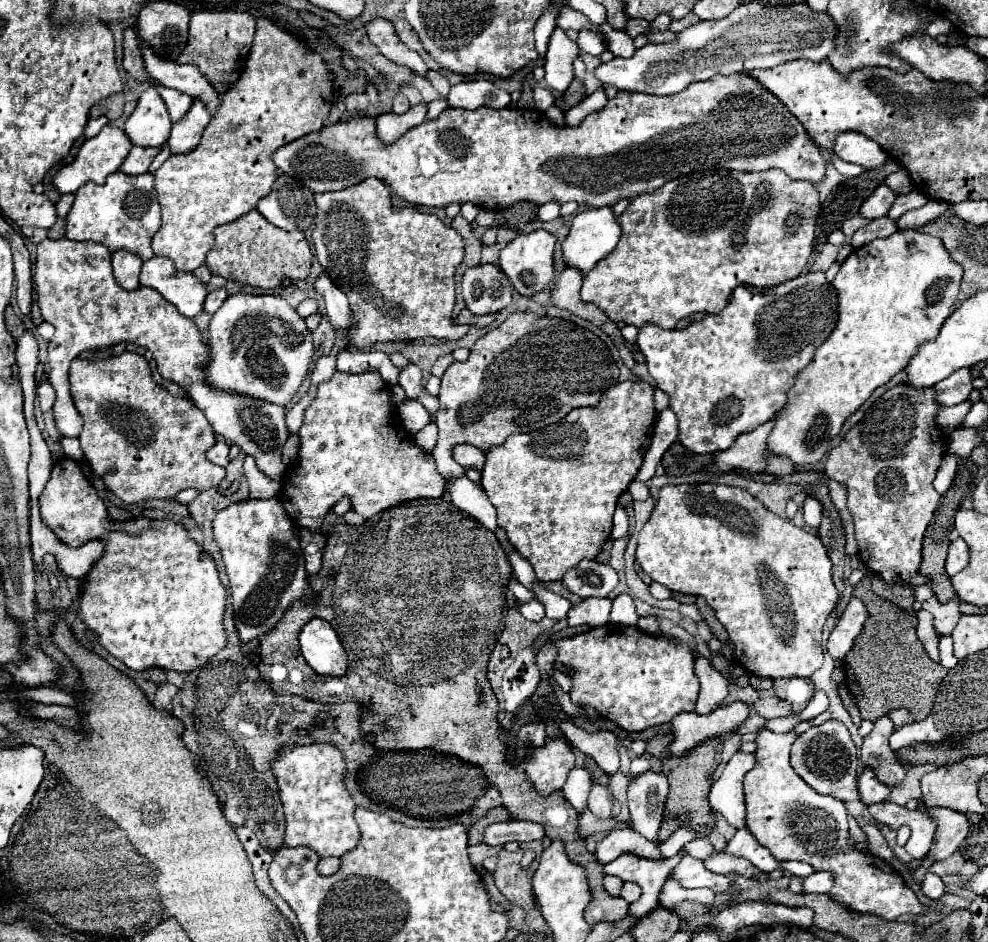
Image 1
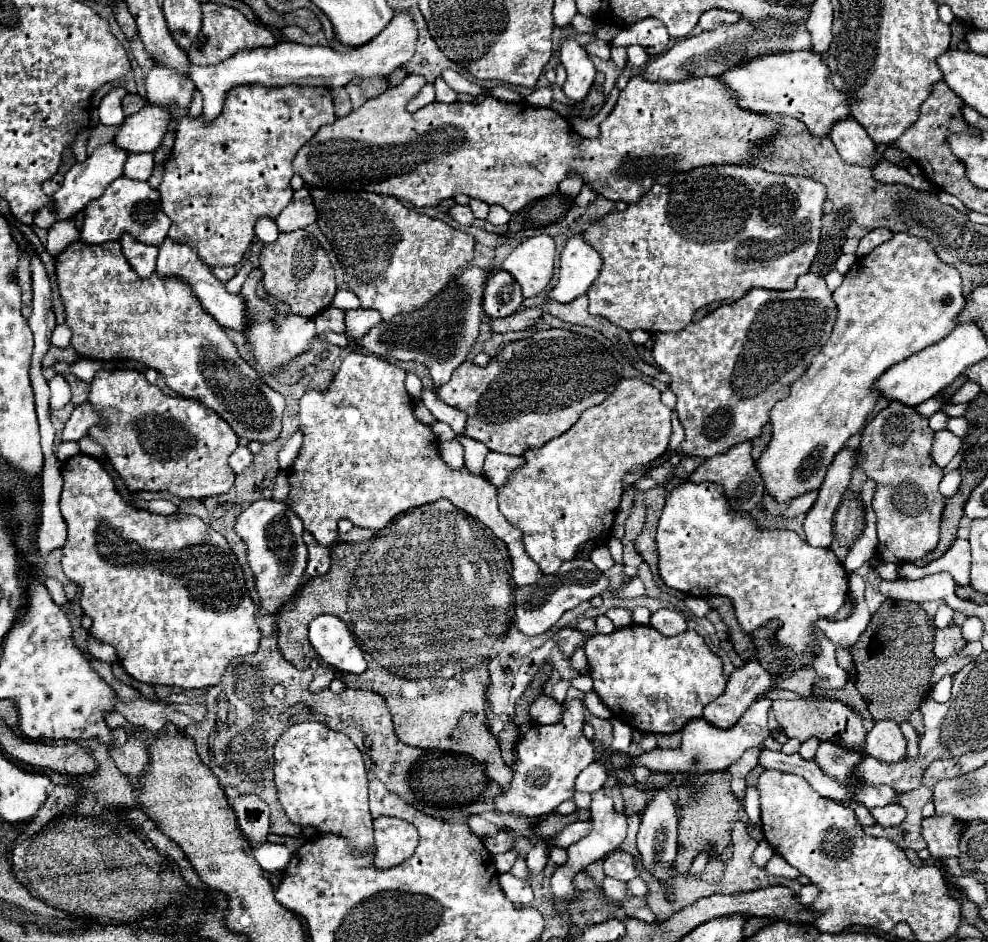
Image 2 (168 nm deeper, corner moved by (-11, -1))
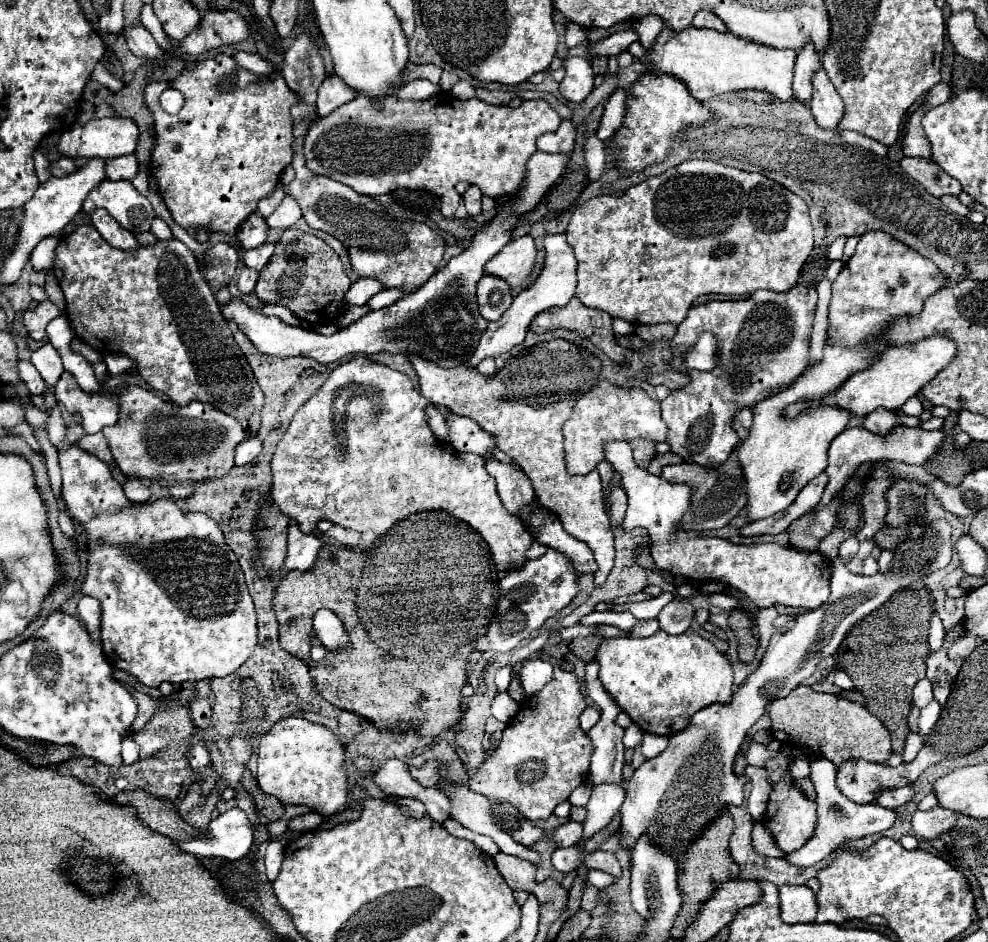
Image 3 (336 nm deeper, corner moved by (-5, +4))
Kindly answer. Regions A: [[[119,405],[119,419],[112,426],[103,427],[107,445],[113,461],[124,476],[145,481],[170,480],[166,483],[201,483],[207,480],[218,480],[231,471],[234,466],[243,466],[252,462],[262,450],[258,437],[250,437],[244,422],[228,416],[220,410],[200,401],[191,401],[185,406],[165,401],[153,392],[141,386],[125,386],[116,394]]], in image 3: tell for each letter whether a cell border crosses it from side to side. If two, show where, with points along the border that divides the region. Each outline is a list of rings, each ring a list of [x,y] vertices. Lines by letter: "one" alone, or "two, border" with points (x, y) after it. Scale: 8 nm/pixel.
A: two, border (249, 437), (243, 439), (234, 448), (234, 465)

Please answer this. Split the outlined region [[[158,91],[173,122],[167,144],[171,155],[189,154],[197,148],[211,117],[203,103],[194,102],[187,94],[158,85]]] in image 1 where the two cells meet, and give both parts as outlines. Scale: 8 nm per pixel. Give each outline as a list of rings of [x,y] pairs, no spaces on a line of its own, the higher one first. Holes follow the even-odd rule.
[[[158,85],[158,91],[168,108],[171,121],[175,123],[183,120],[187,116],[190,107],[192,107],[192,103],[194,103],[193,99],[187,94],[174,91],[172,88],[166,88],[166,86],[162,85]]]
[[[194,102],[183,120],[172,124],[167,144],[171,155],[189,154],[197,148],[206,126],[211,120],[203,103]]]

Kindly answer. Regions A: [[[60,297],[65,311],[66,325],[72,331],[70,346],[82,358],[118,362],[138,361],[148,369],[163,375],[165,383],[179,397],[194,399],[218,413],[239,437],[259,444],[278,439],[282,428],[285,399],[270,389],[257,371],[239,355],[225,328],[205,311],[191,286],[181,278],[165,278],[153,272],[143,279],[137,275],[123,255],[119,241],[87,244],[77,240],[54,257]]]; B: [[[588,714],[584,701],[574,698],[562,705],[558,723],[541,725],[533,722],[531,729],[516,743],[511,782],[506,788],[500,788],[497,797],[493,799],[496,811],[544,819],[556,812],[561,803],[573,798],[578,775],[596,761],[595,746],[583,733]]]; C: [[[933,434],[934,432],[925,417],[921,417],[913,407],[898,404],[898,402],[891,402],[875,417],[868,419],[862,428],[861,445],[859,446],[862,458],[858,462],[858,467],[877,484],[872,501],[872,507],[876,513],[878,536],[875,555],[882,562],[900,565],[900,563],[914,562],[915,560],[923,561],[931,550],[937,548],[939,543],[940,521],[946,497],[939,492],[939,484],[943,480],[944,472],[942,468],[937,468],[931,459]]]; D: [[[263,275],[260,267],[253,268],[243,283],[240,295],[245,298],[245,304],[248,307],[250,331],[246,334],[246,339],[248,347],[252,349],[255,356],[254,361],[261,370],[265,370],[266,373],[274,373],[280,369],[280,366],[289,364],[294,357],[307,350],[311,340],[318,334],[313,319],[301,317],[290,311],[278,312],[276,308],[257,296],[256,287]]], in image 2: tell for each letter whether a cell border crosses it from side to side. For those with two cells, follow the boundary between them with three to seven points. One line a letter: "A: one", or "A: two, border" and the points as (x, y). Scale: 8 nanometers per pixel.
A: one
B: one
C: one
D: one

